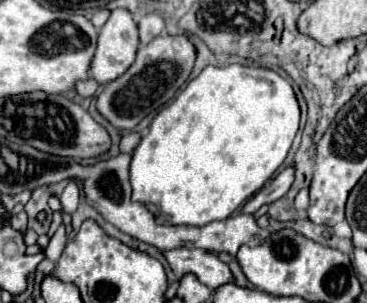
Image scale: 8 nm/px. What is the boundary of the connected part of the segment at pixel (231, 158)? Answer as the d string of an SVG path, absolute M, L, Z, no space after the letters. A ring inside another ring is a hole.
M205 67L177 99L161 109L149 125L149 133L139 141L131 155L133 201L143 203L165 225L203 227L211 221L227 219L285 161L293 137L299 129L299 103L293 87L275 71L265 67Z

